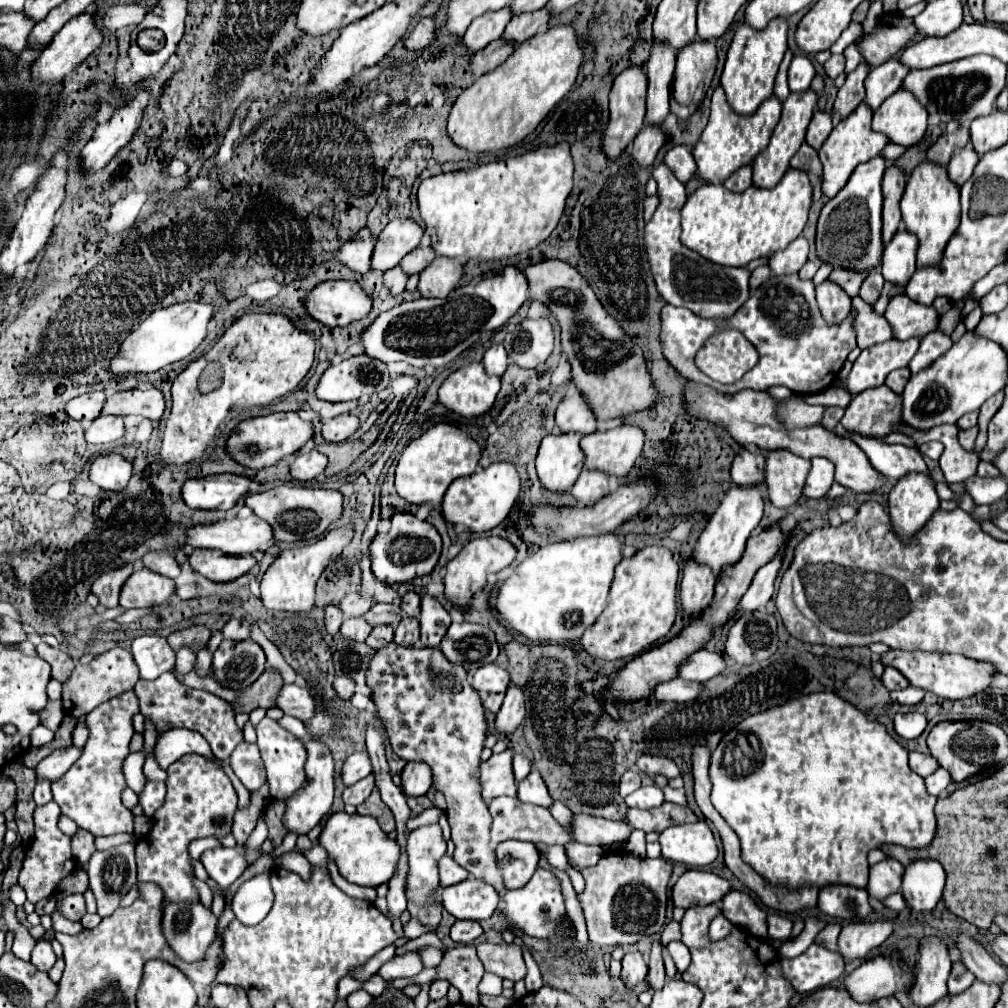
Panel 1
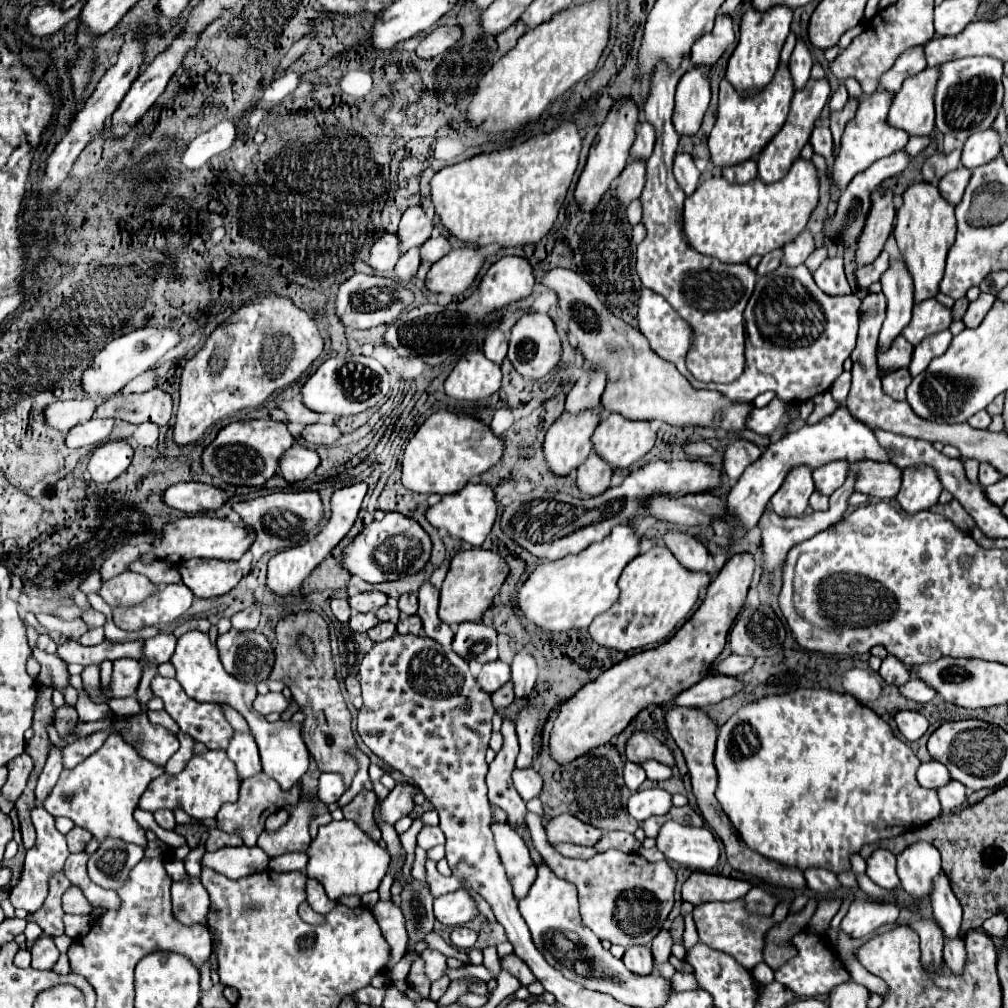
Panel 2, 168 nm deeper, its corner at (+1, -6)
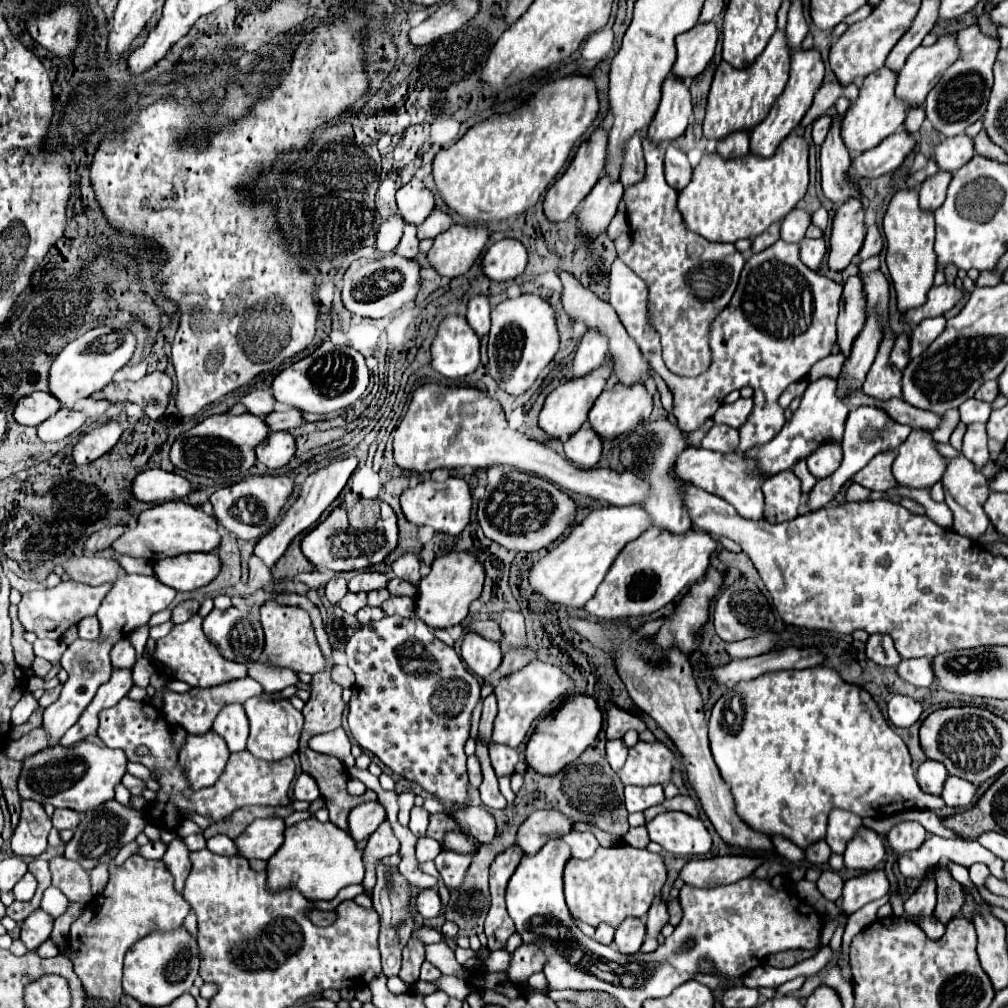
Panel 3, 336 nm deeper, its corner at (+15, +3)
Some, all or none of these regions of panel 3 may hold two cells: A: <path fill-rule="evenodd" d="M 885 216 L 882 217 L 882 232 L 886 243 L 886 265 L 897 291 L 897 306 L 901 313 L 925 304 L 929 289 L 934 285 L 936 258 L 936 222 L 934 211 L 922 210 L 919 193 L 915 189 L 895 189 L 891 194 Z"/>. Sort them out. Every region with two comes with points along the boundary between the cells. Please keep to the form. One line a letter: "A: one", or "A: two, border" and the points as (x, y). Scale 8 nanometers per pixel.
A: one

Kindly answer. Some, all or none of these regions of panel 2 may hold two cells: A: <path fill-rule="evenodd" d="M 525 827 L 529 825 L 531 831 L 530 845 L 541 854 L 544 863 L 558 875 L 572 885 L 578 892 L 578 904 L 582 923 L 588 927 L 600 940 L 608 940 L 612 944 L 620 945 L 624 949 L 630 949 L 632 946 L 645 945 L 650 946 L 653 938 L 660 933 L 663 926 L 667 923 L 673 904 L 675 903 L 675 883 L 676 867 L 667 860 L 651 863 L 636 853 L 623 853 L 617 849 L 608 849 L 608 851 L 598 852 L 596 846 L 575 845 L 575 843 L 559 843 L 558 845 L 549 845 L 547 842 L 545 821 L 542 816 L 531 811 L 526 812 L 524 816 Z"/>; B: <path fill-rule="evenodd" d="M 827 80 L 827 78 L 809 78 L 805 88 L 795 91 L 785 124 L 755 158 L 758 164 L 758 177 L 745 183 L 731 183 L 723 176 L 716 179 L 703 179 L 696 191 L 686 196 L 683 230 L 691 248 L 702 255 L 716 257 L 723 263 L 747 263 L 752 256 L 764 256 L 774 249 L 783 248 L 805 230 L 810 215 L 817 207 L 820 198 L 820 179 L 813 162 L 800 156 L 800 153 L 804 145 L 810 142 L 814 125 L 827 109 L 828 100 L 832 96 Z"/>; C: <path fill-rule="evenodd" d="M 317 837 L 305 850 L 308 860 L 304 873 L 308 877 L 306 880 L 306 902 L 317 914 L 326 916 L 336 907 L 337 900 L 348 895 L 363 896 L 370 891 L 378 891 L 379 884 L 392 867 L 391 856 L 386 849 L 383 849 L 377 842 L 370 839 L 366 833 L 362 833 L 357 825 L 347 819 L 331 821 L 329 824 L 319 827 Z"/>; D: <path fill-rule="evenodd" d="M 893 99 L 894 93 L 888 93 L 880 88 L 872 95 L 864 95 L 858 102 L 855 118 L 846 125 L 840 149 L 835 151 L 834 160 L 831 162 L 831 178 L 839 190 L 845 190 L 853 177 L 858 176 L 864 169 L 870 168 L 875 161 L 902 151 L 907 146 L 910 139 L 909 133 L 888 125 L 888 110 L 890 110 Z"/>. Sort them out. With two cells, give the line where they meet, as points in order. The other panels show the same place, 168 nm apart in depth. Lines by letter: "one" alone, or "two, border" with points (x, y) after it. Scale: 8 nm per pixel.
A: two, border (553, 847), (565, 856), (573, 858), (588, 859), (598, 853)
B: two, border (800, 156), (790, 165), (788, 171), (781, 178), (773, 182), (763, 182), (757, 177)
C: two, border (308, 878), (313, 877), (322, 886), (329, 899), (336, 902)
D: one

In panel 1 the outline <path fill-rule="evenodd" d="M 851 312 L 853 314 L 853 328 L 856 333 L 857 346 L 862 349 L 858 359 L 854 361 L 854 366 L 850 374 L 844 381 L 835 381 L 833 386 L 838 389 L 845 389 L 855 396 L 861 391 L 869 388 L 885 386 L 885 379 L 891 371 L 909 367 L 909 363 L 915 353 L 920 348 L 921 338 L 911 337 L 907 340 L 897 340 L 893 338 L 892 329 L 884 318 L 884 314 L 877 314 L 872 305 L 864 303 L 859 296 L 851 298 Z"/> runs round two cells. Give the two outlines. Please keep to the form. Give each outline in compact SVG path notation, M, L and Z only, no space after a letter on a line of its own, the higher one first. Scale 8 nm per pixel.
M859 296L851 298L851 312L857 346L860 349L864 350L871 345L893 339L892 329L884 314L877 314L872 305L864 303Z
M921 338L907 340L889 339L862 350L850 374L844 381L835 381L833 386L845 389L855 396L869 388L885 386L885 379L891 371L909 367L909 363L920 348Z

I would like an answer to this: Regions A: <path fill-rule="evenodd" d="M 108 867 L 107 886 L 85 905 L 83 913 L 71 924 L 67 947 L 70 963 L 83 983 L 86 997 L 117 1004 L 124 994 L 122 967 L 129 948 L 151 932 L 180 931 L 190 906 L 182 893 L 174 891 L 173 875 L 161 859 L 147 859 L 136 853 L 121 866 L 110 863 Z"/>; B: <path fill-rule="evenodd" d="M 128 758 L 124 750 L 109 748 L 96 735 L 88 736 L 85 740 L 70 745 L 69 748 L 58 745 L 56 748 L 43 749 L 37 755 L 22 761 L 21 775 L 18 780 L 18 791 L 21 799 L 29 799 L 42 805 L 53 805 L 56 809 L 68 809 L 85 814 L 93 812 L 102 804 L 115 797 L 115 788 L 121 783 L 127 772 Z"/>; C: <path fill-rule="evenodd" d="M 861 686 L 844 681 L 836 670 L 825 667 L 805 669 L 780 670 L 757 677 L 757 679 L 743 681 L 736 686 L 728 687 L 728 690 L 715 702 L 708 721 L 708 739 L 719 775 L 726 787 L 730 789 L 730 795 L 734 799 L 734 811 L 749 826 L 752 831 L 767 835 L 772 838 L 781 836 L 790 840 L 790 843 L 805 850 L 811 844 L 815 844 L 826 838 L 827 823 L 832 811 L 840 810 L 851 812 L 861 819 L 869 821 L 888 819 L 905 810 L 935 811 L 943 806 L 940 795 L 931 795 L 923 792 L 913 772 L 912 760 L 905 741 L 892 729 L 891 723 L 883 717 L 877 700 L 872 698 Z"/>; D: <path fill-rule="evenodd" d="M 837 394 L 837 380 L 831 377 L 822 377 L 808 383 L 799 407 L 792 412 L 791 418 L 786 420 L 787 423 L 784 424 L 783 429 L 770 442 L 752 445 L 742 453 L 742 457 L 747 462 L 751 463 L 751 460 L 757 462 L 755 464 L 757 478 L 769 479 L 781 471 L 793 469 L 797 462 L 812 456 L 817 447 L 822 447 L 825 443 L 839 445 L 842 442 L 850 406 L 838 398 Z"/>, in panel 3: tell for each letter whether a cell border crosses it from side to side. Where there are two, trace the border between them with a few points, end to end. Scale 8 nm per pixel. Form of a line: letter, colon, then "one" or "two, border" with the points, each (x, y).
A: one
B: one
C: one
D: one

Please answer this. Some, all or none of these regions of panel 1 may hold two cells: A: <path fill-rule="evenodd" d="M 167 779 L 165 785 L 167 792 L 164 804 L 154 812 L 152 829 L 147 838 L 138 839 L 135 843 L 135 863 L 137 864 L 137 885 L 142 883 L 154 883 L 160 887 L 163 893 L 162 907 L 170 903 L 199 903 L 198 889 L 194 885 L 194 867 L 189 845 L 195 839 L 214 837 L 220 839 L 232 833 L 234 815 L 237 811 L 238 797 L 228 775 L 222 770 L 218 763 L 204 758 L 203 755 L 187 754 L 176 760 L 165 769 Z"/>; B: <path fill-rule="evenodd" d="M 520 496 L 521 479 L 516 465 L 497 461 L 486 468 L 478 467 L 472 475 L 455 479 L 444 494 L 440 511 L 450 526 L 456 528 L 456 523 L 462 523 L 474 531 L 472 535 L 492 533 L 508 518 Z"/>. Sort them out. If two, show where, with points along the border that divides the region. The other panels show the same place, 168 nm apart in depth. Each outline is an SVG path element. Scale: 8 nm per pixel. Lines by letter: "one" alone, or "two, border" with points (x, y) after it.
A: one
B: one

